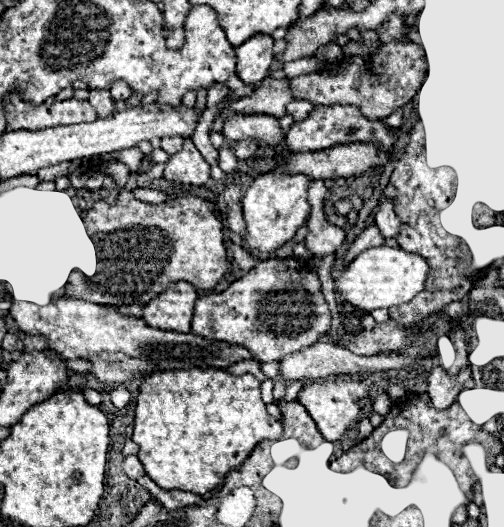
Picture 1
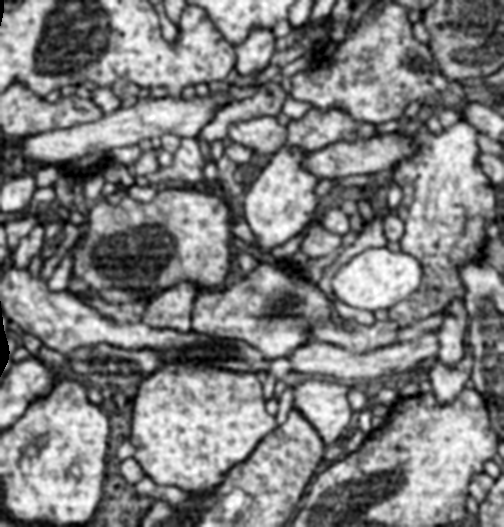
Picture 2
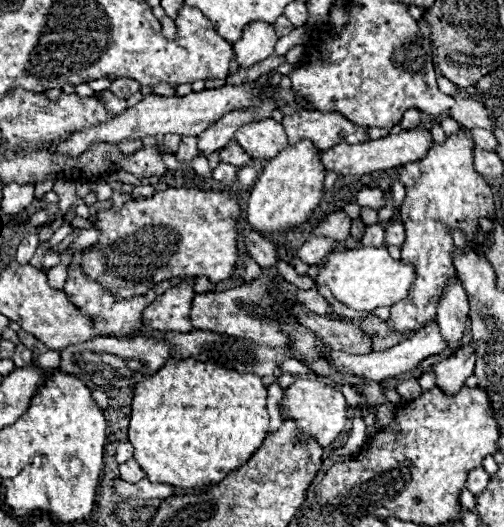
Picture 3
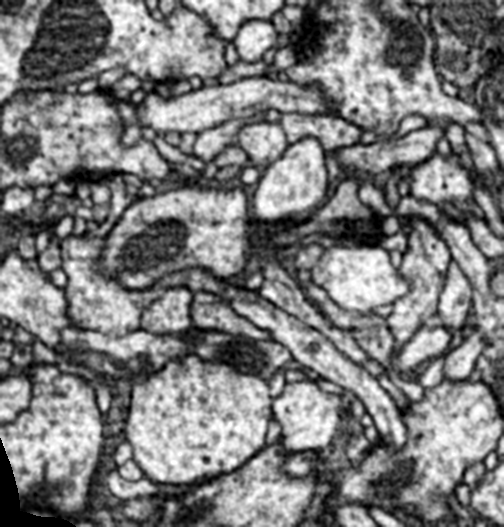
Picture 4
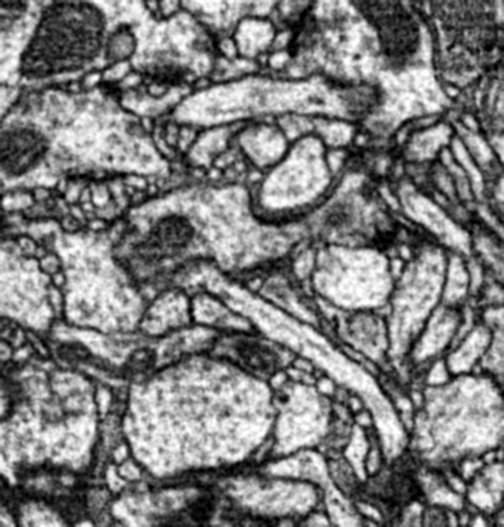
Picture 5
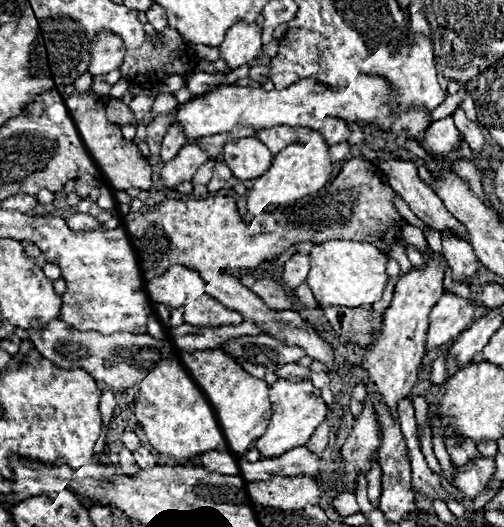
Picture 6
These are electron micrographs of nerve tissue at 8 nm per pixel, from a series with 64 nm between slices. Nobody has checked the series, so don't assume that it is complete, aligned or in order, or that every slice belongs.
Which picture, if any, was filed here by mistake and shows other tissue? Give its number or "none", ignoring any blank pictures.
none

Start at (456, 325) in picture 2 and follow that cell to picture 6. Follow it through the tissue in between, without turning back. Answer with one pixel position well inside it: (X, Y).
(460, 254)

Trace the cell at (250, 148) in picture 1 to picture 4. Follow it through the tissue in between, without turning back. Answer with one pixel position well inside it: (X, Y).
(234, 155)

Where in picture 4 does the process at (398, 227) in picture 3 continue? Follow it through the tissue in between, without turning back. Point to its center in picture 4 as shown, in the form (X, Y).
(399, 242)

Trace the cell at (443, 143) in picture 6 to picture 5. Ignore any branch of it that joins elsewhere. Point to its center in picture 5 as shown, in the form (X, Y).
(425, 145)

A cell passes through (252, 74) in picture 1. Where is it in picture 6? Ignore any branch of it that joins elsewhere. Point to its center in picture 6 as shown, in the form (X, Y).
(243, 43)

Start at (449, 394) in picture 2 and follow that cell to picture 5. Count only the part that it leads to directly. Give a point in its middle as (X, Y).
(460, 362)

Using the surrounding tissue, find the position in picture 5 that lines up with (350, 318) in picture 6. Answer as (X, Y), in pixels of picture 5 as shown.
(351, 322)

